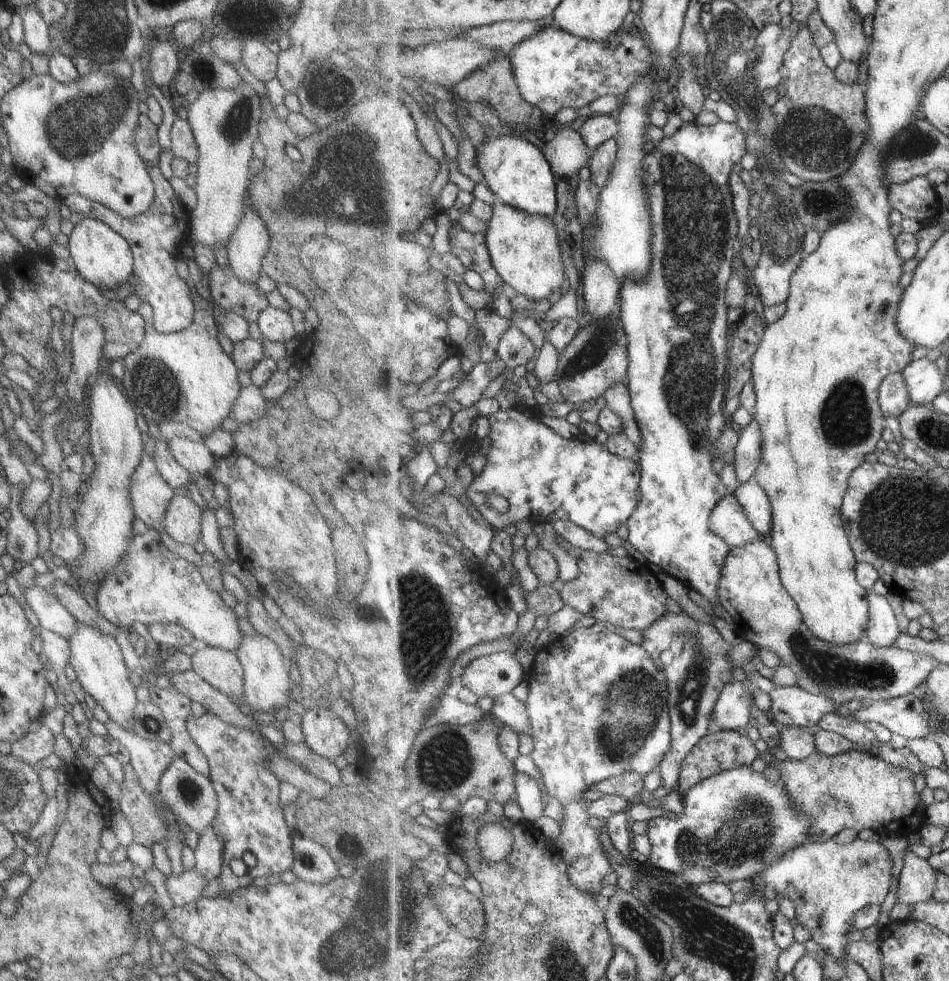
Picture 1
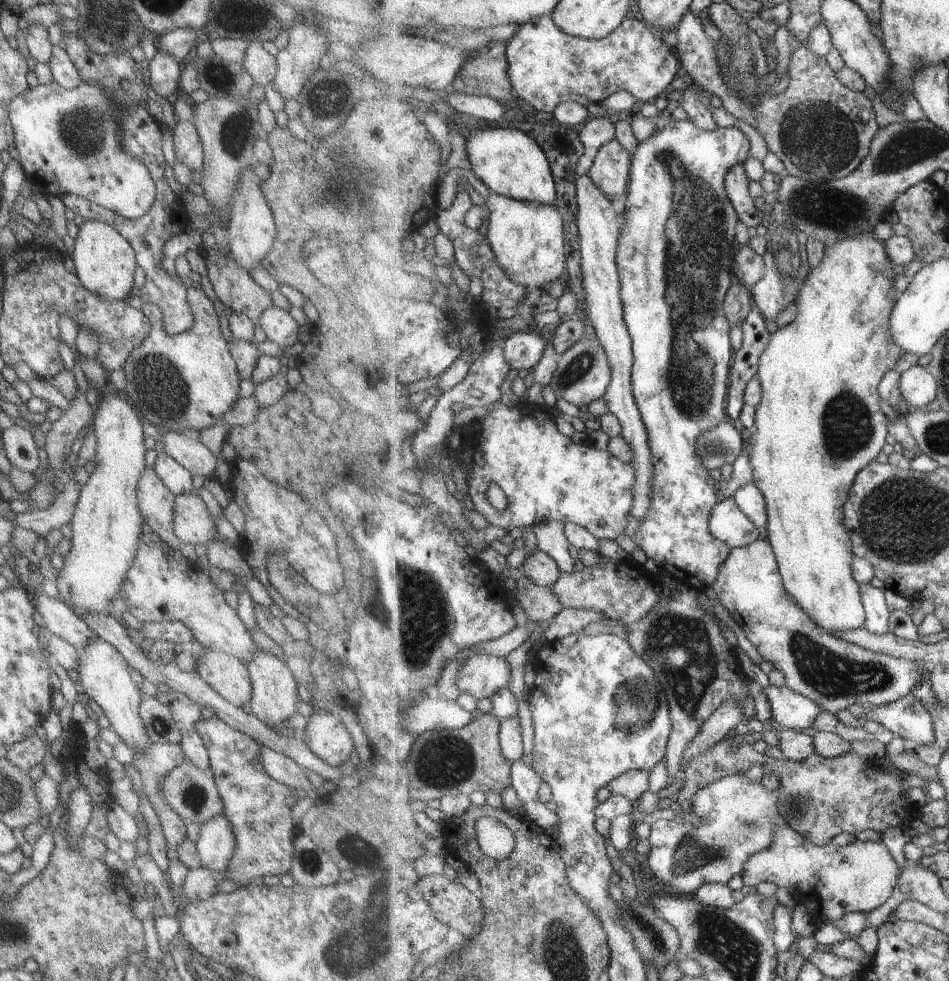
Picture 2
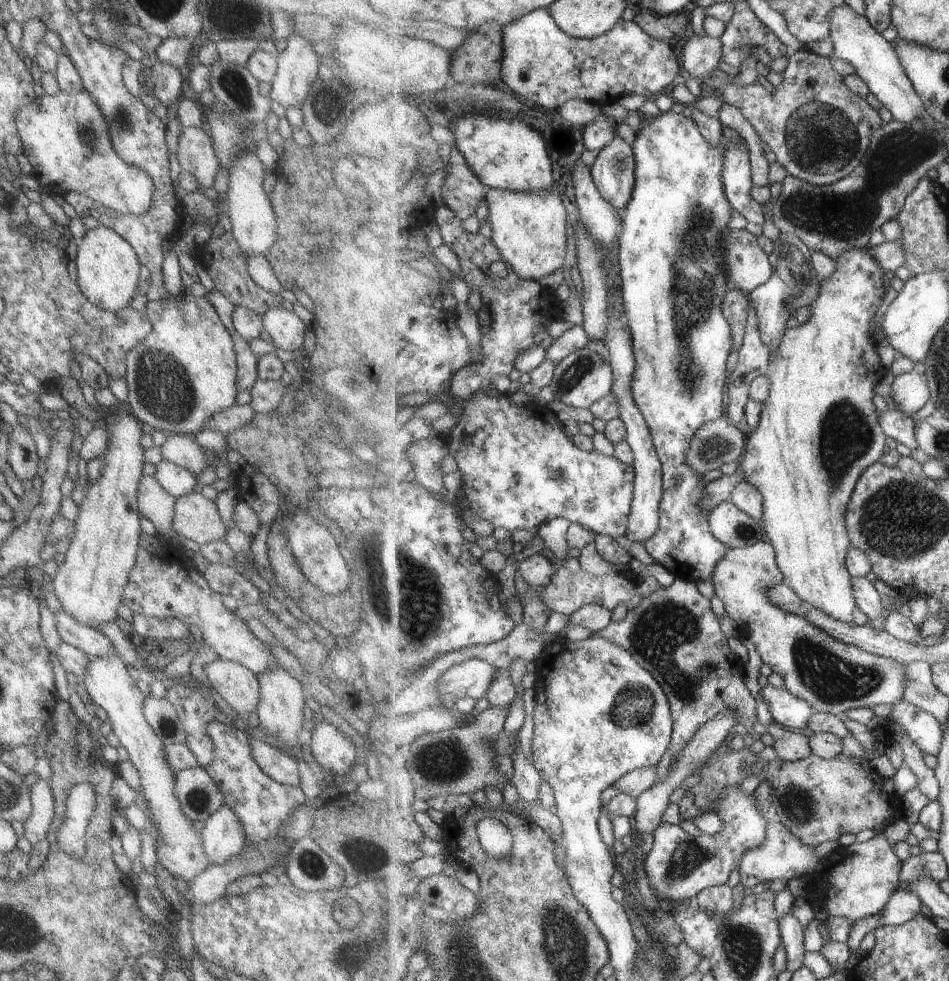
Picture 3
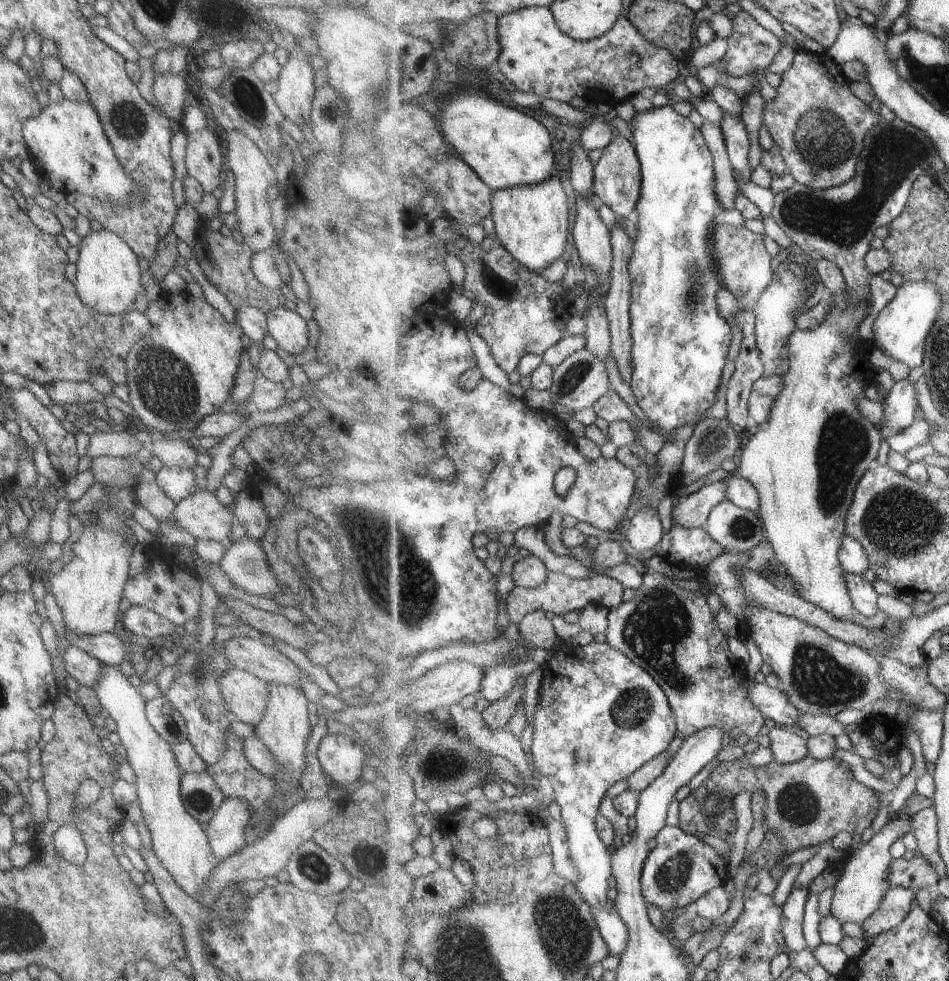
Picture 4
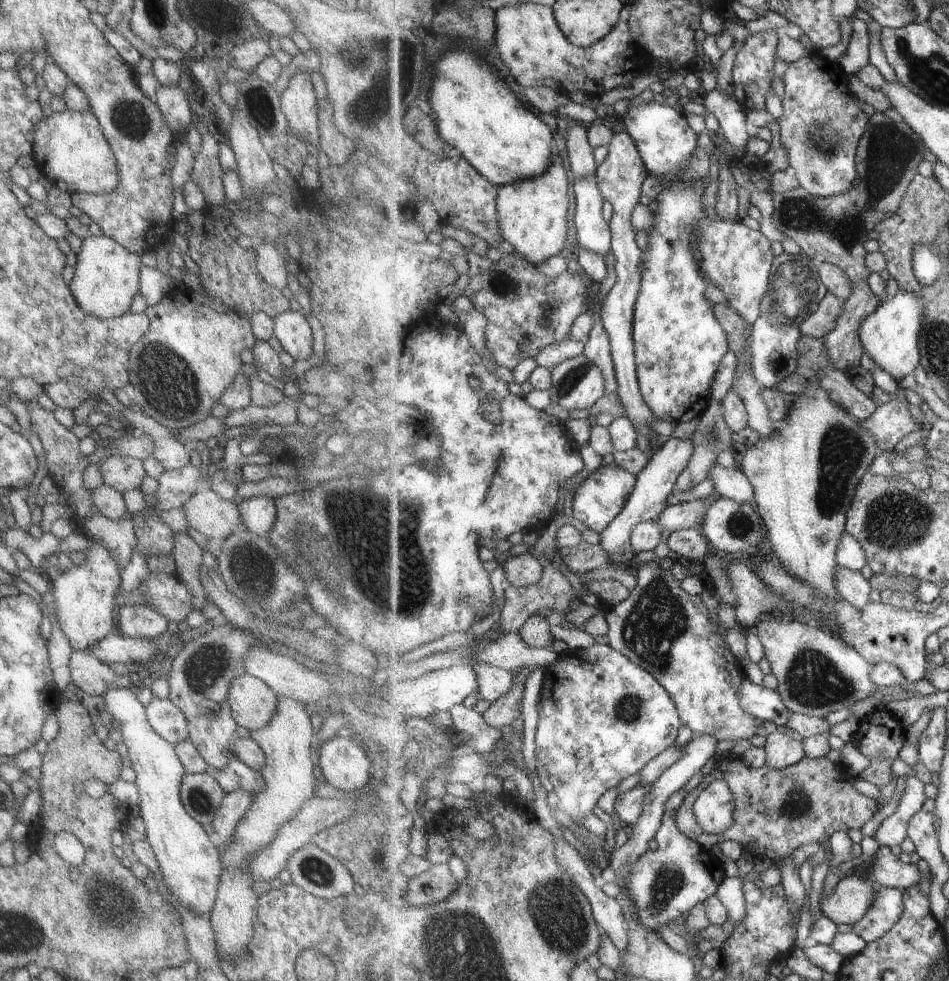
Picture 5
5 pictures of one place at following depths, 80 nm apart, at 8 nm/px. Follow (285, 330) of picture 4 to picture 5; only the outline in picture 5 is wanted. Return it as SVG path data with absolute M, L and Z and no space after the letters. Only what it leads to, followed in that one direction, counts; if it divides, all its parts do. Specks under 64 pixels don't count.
M291 309L271 317L272 333L282 350L295 360L306 359L311 354L311 330L300 312Z

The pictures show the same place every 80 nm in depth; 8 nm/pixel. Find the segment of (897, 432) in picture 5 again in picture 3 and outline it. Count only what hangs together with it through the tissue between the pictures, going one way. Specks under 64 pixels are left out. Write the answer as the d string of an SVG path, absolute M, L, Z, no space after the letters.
M911 371L908 374L903 374L895 380L893 386L893 398L891 406L902 411L905 416L912 416L919 412L931 397L931 386L926 374L917 374Z

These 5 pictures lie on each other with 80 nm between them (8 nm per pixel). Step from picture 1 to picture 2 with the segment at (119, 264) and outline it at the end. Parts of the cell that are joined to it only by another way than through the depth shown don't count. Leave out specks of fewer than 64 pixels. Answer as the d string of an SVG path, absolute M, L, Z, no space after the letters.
M87 221L78 227L70 258L79 284L105 301L123 301L133 286L136 262L131 245L116 231L99 221Z

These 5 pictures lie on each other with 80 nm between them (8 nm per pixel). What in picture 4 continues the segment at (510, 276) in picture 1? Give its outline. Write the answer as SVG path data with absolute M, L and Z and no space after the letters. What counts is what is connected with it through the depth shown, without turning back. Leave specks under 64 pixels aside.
M555 175L535 186L515 186L494 192L491 218L495 234L505 250L529 272L543 274L565 254L571 230L569 200L561 176Z

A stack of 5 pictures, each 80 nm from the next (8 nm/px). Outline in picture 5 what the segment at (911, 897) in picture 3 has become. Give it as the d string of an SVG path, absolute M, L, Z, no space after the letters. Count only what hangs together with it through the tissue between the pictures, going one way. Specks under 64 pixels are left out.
M883 887L871 899L867 914L853 925L853 931L868 943L879 940L895 926L904 913L904 892Z

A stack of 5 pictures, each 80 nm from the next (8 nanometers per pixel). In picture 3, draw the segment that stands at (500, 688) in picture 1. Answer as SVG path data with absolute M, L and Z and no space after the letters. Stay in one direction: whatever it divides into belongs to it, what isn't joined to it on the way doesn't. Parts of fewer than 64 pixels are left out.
M465 660L449 667L441 676L437 692L450 694L455 699L472 697L475 701L487 699L491 684L506 670L489 664L486 660Z

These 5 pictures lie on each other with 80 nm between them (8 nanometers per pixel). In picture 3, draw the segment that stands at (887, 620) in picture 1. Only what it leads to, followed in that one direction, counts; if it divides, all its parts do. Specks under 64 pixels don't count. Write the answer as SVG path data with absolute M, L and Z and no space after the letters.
M855 578L855 598L864 614L869 618L869 626L875 630L884 630L885 618L883 618L883 604L881 594L867 578Z

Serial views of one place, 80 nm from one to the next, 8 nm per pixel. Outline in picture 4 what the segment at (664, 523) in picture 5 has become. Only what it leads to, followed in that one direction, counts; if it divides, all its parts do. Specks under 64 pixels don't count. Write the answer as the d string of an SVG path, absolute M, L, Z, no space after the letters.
M719 480L681 497L679 504L671 508L672 524L681 524L685 528L706 527L713 508L727 499L726 492L724 480Z

